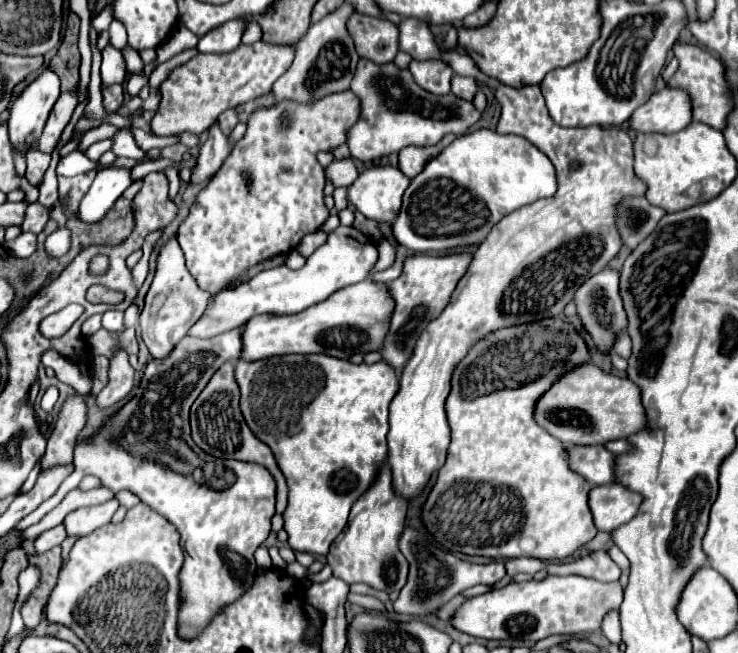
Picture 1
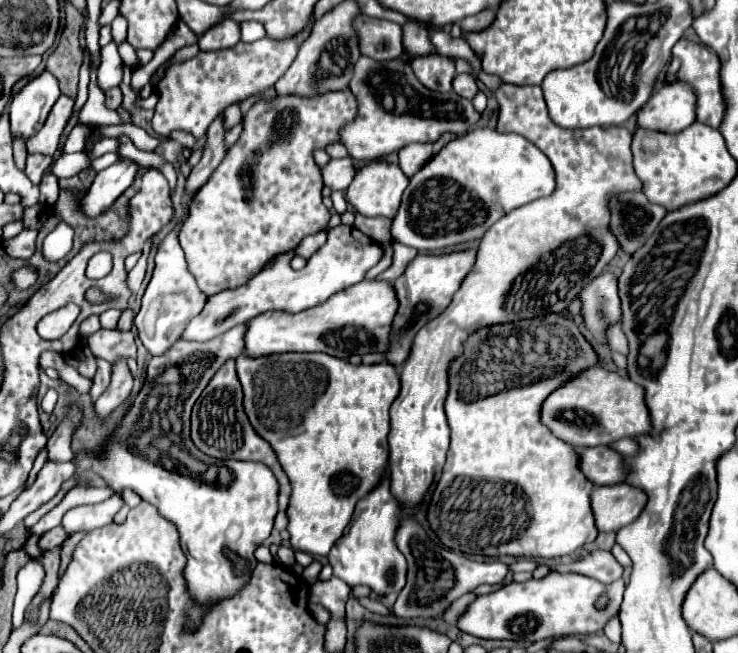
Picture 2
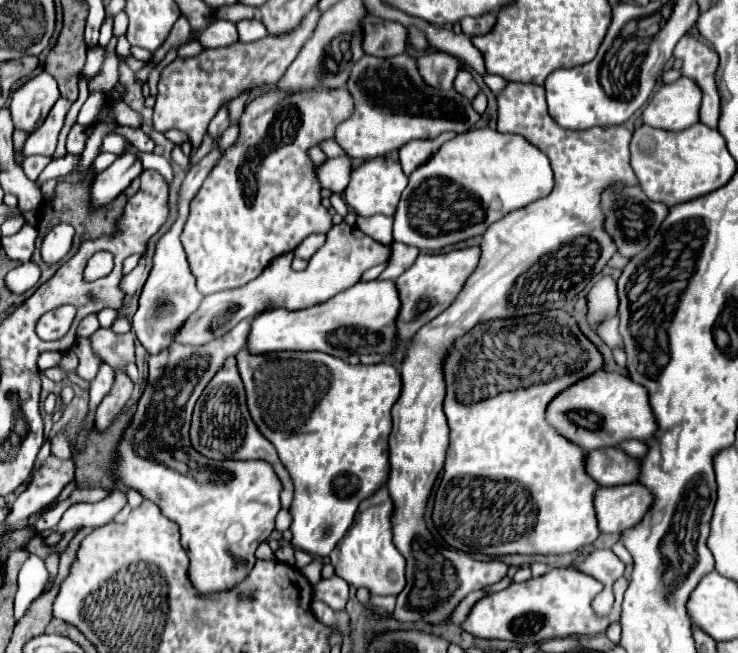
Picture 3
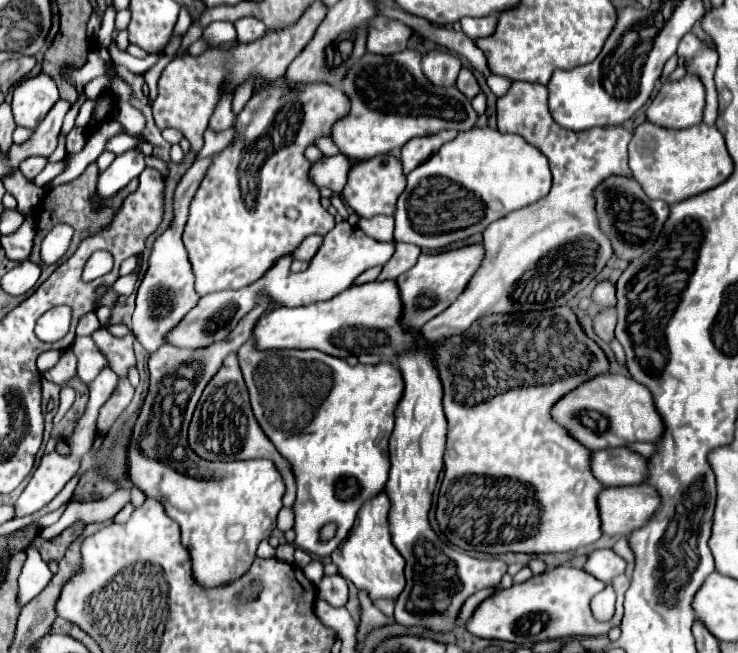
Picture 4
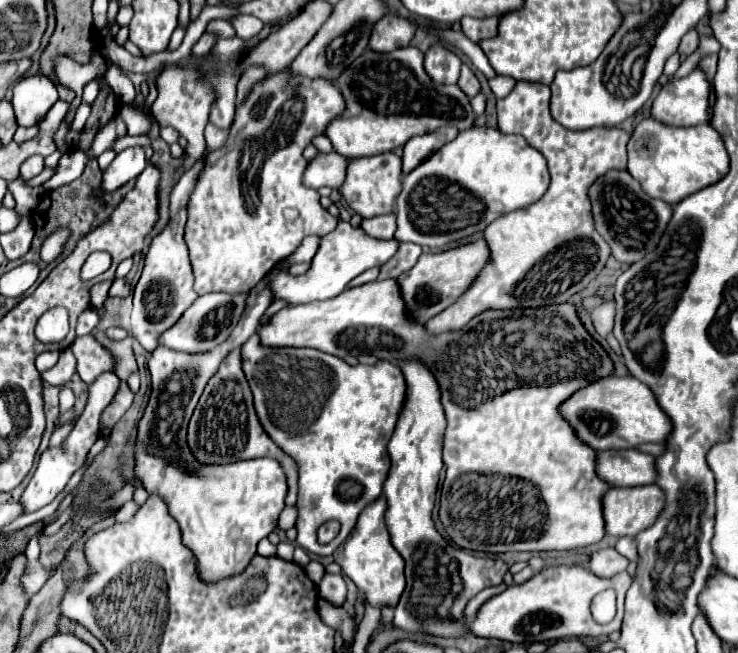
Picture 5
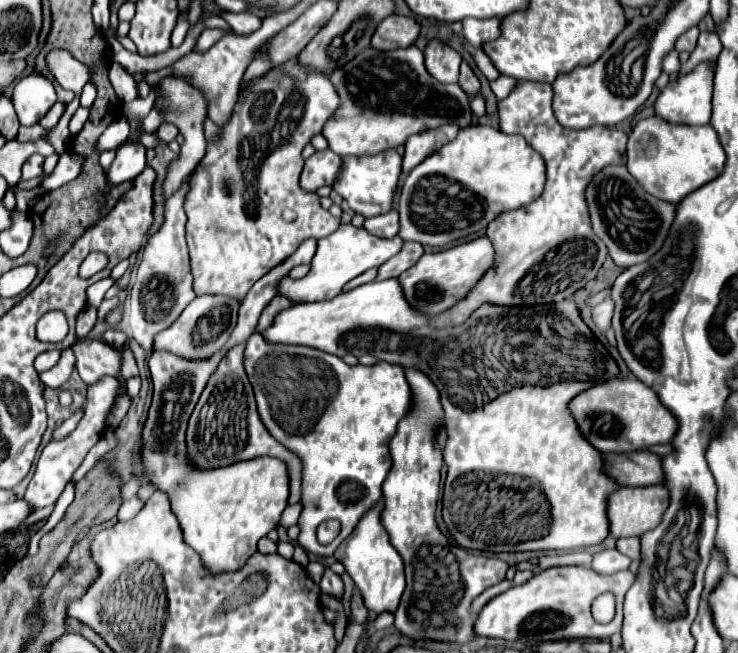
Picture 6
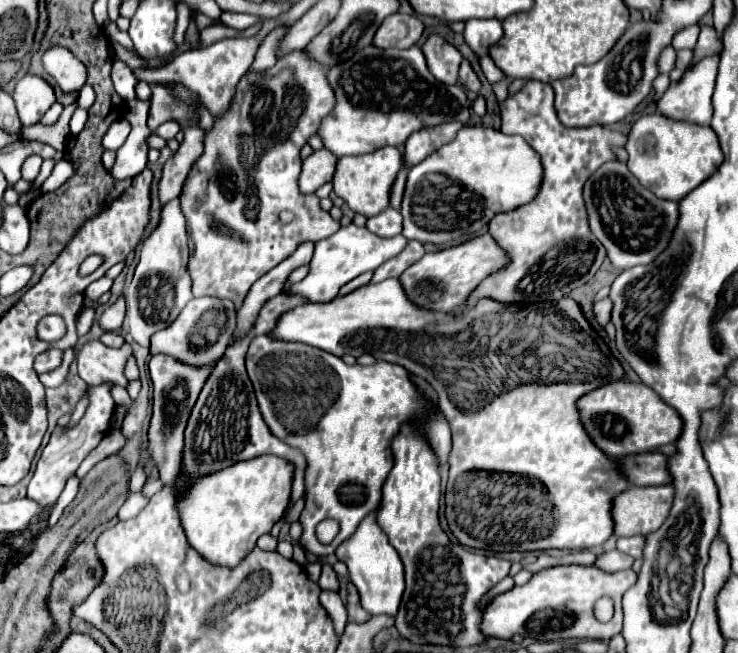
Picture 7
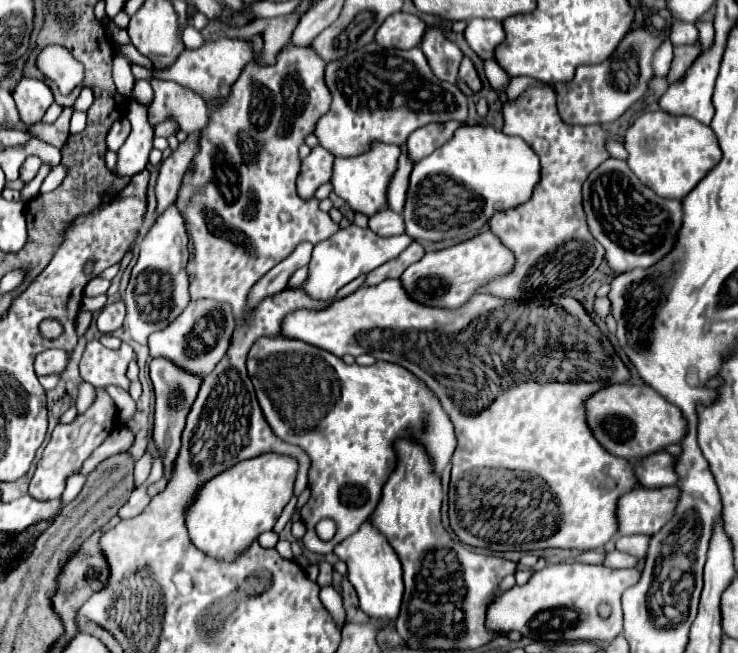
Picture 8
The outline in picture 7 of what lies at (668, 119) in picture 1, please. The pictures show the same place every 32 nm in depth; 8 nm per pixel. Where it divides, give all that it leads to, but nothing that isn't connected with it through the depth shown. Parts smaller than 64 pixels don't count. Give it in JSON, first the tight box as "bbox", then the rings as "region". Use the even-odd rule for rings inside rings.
{"bbox":[658,52,720,124],"region":[[[720,52],[702,58],[688,68],[684,76],[662,94],[658,108],[664,116],[680,120],[692,120],[696,124],[710,124],[712,120],[712,90],[718,72]]]}

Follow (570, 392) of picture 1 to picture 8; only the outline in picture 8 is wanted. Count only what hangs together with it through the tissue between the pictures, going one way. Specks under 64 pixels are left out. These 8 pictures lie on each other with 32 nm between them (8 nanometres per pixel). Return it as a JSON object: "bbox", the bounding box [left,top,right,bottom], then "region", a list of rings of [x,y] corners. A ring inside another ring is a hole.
{"bbox":[588,384,688,458],"region":[[[614,384],[596,392],[588,404],[588,424],[600,444],[620,458],[644,458],[664,450],[670,444],[678,444],[688,434],[688,420],[674,404],[668,404],[648,384]]]}

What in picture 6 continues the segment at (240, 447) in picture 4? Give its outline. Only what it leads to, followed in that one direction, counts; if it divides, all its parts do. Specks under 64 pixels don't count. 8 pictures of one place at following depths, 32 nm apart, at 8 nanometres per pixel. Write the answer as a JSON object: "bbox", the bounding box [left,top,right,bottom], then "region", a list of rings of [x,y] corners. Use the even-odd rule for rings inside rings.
{"bbox":[186,344,302,504],"region":[[[238,344],[230,348],[220,360],[216,372],[210,376],[186,430],[186,446],[188,446],[188,460],[194,468],[208,470],[208,468],[224,468],[236,464],[238,460],[250,460],[256,456],[274,456],[288,464],[290,476],[290,493],[288,504],[295,504],[301,497],[302,460],[296,452],[288,452],[276,438],[264,428],[260,414],[256,410],[256,400],[252,392],[252,384],[244,372],[244,346]]]}

